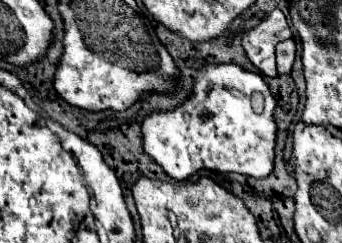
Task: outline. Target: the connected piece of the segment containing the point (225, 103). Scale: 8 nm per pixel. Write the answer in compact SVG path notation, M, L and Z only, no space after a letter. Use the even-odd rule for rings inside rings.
M205 64L205 68L199 70L199 76L197 76L197 82L195 82L195 88L193 88L193 96L191 96L183 106L179 106L179 108L175 108L175 110L171 110L171 112L153 112L153 114L149 114L149 116L143 120L143 124L141 124L141 128L143 128L143 148L145 148L145 152L147 152L151 158L155 158L155 162L157 162L173 180L187 180L189 176L193 176L195 172L199 172L199 170L203 170L203 168L205 168L205 170L223 172L223 174L227 174L227 172L237 172L237 174L245 174L245 176L251 176L251 178L265 178L265 176L269 176L269 172L273 172L273 158L275 158L275 142L277 142L277 124L275 124L275 118L273 118L275 106L277 106L277 102L275 102L275 98L271 96L269 86L265 84L263 76L259 76L259 74L255 74L255 72L247 72L247 70L243 70L243 68L235 66L235 64ZM255 92L261 92L263 98L265 98L265 102L263 102L263 112L255 112L255 110L253 110L251 98L253 98Z

